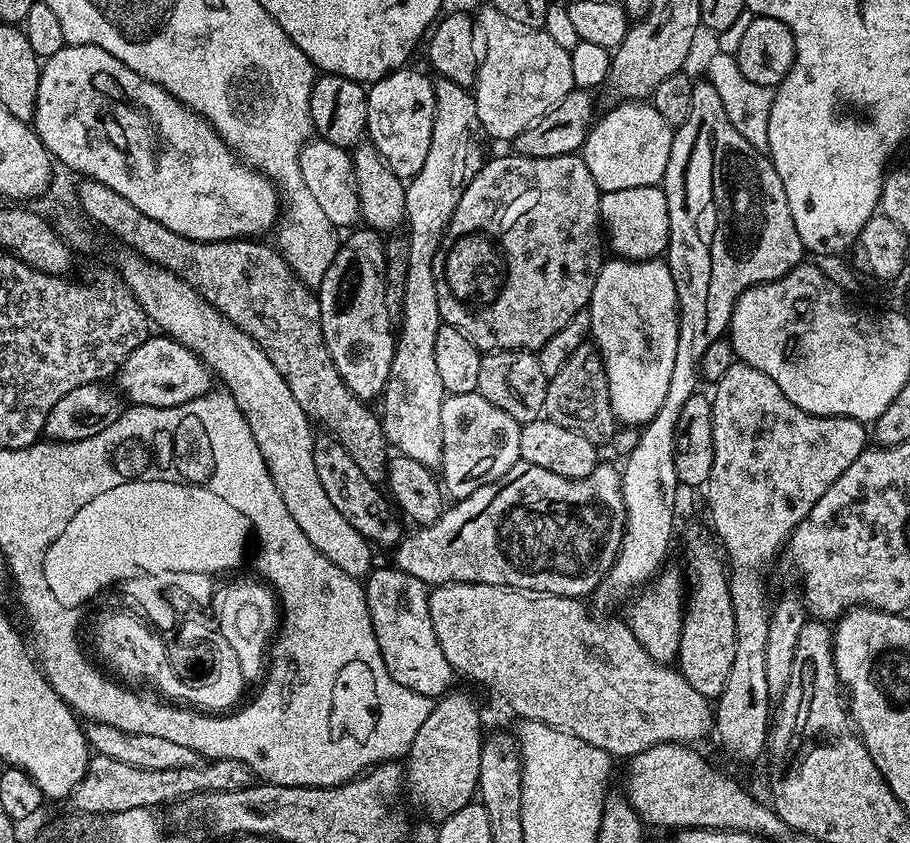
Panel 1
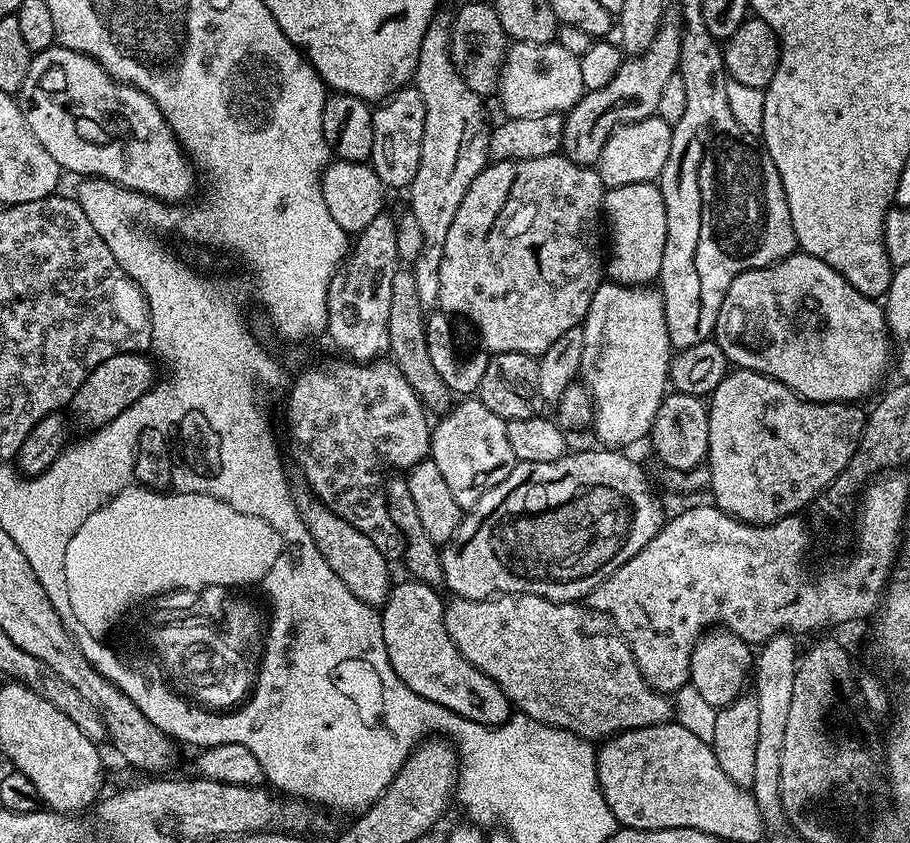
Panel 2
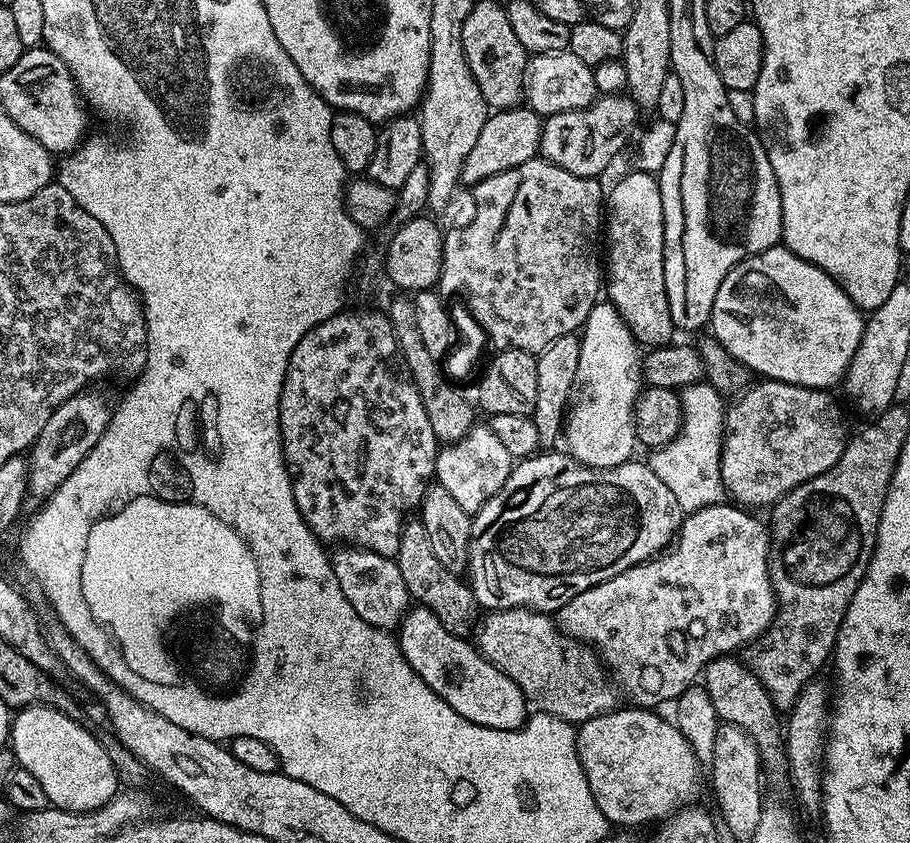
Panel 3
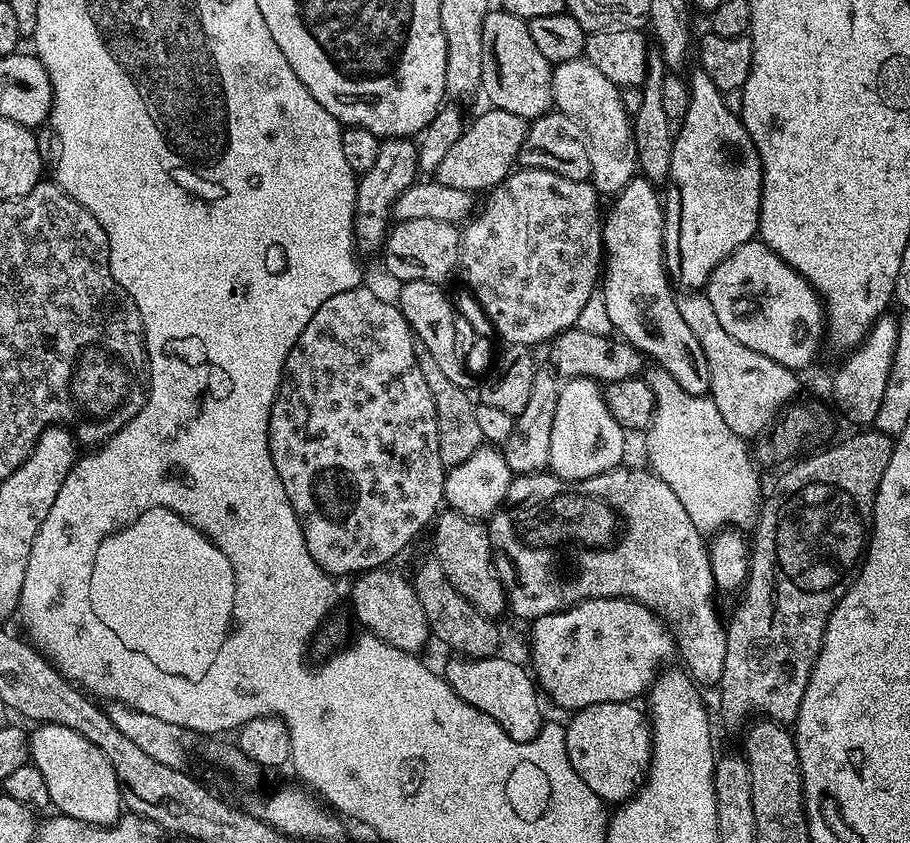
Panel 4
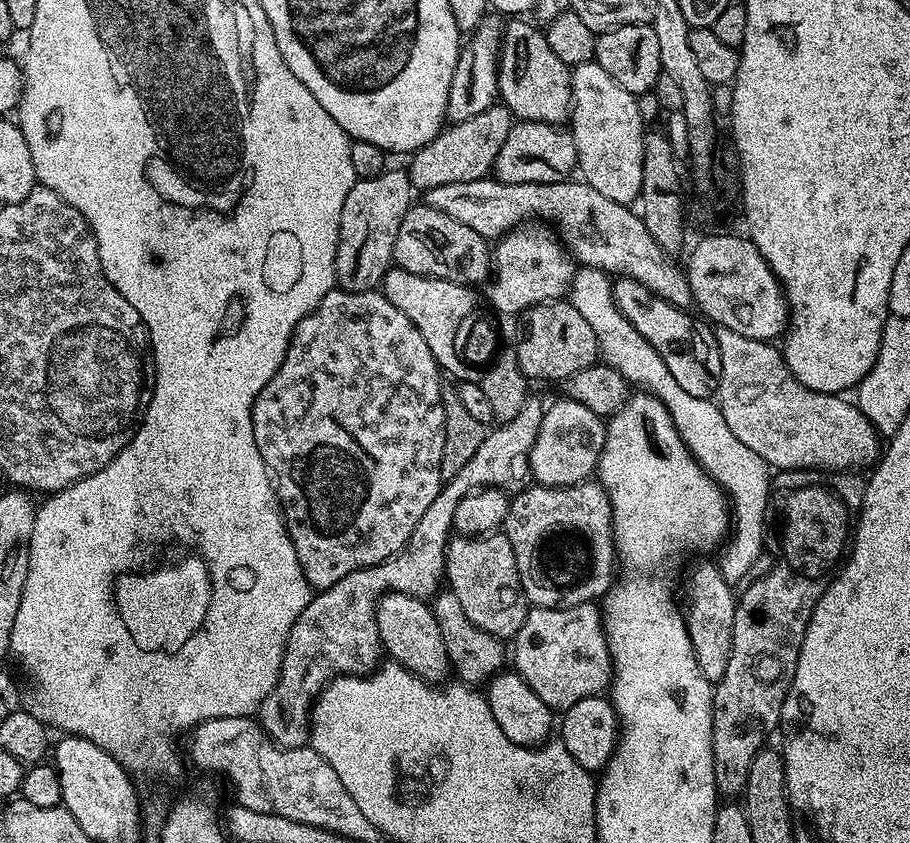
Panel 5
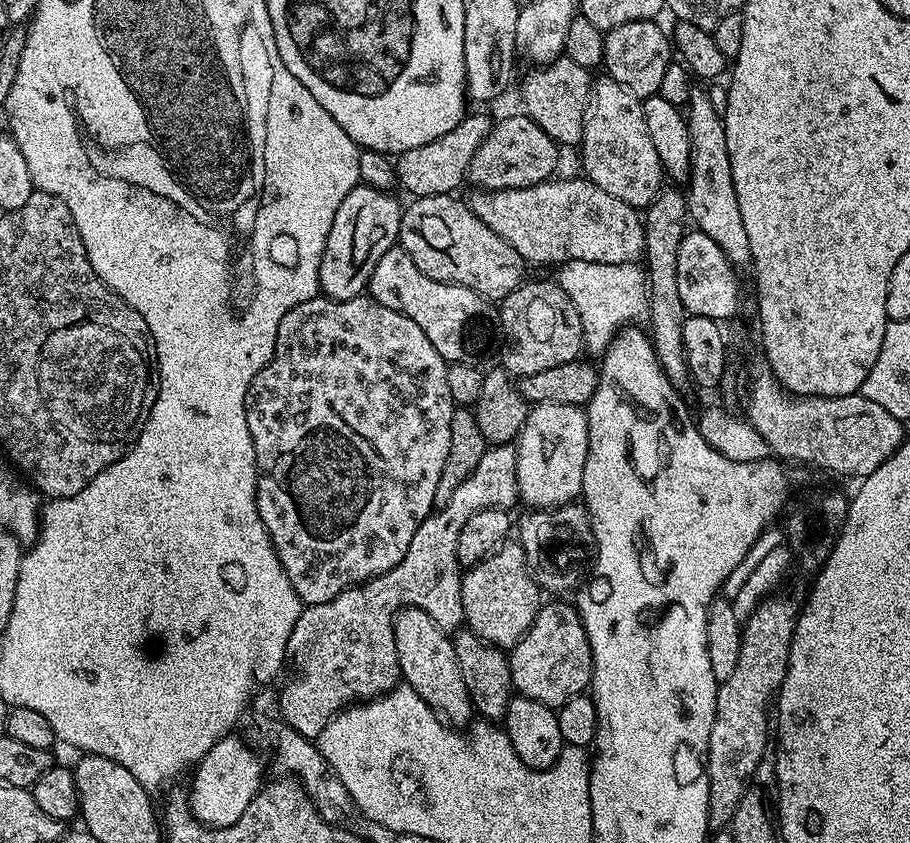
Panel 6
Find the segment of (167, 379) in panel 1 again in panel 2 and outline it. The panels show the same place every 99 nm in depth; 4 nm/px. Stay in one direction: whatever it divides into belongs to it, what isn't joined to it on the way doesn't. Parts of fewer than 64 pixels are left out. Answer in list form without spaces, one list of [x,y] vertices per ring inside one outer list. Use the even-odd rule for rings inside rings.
[[[119,352],[114,358],[106,358],[106,362],[98,362],[94,370],[88,372],[88,377],[76,387],[72,395],[70,408],[72,412],[88,427],[88,430],[99,430],[108,424],[122,410],[134,406],[142,394],[152,389],[157,383],[156,368],[148,361],[149,357],[143,352]]]

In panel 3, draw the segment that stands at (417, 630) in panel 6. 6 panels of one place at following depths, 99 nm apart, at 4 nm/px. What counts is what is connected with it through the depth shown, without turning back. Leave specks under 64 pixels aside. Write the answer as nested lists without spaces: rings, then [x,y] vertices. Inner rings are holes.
[[[355,546],[337,547],[330,559],[334,578],[338,578],[338,586],[342,586],[342,594],[346,594],[346,602],[354,606],[358,618],[362,618],[362,622],[370,622],[370,626],[375,628],[399,629],[410,607],[410,597],[395,559]]]

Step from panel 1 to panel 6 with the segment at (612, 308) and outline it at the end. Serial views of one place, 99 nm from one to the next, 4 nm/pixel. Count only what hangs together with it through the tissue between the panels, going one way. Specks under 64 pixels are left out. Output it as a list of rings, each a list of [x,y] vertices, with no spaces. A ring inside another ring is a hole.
[[[538,404],[529,411],[526,422],[522,426],[520,435],[515,441],[516,449],[516,473],[518,474],[518,490],[520,500],[528,503],[527,507],[532,510],[541,508],[560,508],[563,504],[573,503],[582,493],[582,470],[586,470],[586,454],[588,453],[588,413],[583,407],[562,406],[561,404]]]

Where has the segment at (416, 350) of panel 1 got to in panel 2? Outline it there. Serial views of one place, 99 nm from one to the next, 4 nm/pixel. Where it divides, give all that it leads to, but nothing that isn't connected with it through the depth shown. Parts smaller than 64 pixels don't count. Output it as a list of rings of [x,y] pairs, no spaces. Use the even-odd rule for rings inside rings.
[[[437,11],[433,16],[426,34],[422,38],[422,50],[418,50],[418,62],[414,86],[422,94],[422,102],[426,102],[426,122],[422,134],[422,158],[418,162],[418,174],[414,174],[414,182],[410,185],[412,192],[412,208],[410,214],[418,222],[418,230],[422,230],[422,248],[418,250],[418,258],[411,261],[414,283],[418,286],[418,302],[425,310],[432,310],[441,303],[440,268],[444,265],[446,238],[450,234],[450,222],[454,222],[454,214],[458,214],[458,206],[462,198],[466,198],[466,190],[470,190],[470,182],[474,182],[481,170],[489,163],[488,137],[490,123],[484,113],[485,97],[480,96],[456,73],[452,61],[450,42],[452,41],[452,16]]]

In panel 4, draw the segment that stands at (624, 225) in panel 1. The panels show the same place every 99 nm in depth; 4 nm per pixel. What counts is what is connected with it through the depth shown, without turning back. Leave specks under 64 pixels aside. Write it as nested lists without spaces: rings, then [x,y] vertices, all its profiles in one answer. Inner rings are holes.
[[[634,178],[630,183],[623,188],[622,191],[615,193],[612,204],[612,209],[607,209],[606,215],[602,220],[602,252],[606,257],[606,271],[602,276],[602,295],[604,298],[604,305],[606,306],[606,314],[610,318],[613,329],[627,343],[633,344],[640,352],[643,352],[649,361],[655,362],[659,367],[664,368],[669,374],[670,378],[674,378],[674,382],[678,382],[678,386],[682,386],[682,390],[686,390],[686,394],[694,394],[695,396],[702,396],[708,392],[708,367],[706,366],[706,354],[702,354],[702,346],[698,346],[698,338],[694,338],[694,333],[691,332],[690,326],[686,326],[686,322],[682,319],[682,314],[676,305],[676,296],[672,292],[673,285],[670,283],[669,273],[666,271],[664,259],[664,205],[660,194],[656,194],[657,188],[653,181],[643,178]]]

